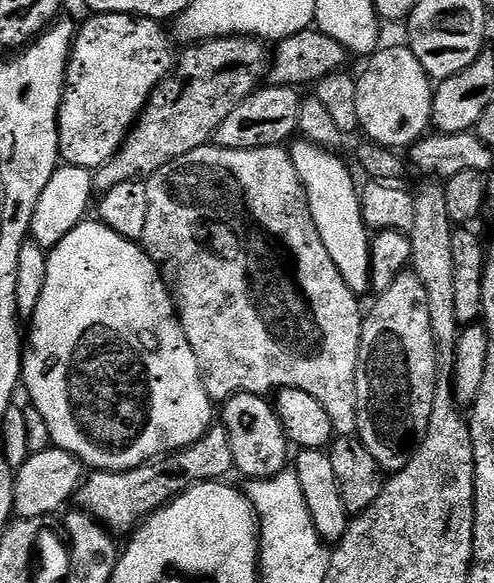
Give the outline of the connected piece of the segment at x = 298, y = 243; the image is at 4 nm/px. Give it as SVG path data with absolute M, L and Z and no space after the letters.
M214 146L198 148L157 170L146 181L146 185L149 214L145 218L145 234L141 247L147 257L159 267L163 281L167 284L179 325L183 328L189 346L193 346L199 373L203 376L203 385L212 401L226 402L238 392L262 396L282 388L296 388L312 395L323 406L338 437L354 435L358 431L356 370L364 313L361 308L359 312L360 297L353 290L349 290L349 286L345 286L341 270L333 266L333 258L329 258L329 250L325 250L325 242L321 242L321 234L317 234L307 195L291 161L290 151L283 146L249 150L229 150Z

